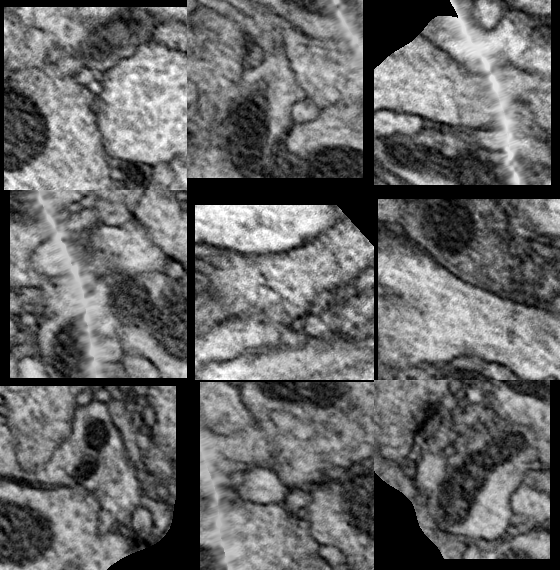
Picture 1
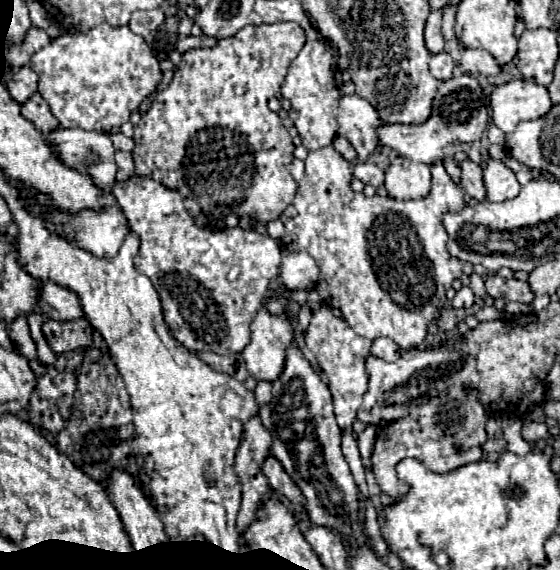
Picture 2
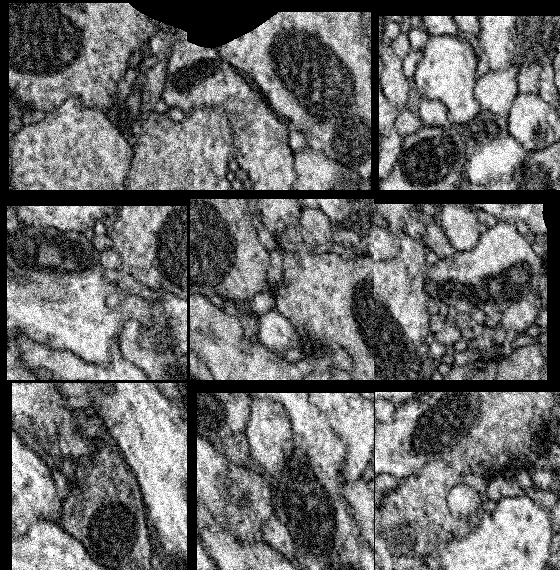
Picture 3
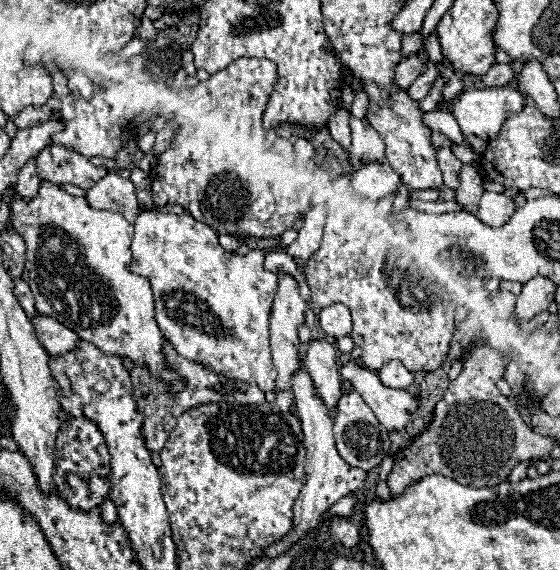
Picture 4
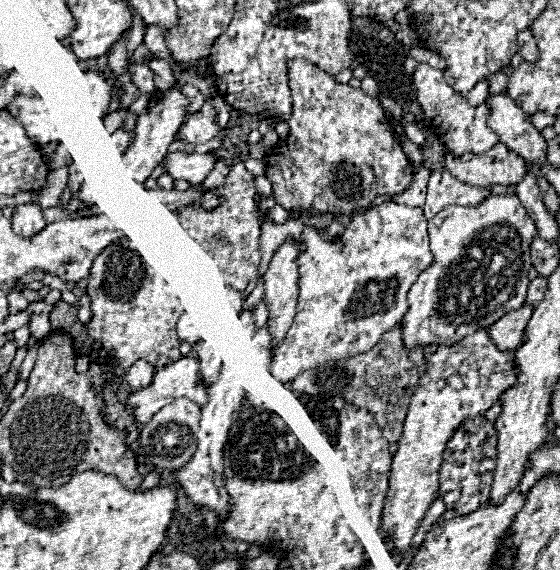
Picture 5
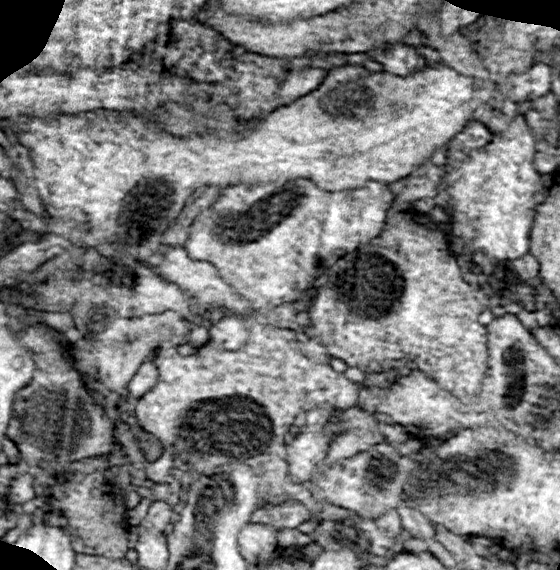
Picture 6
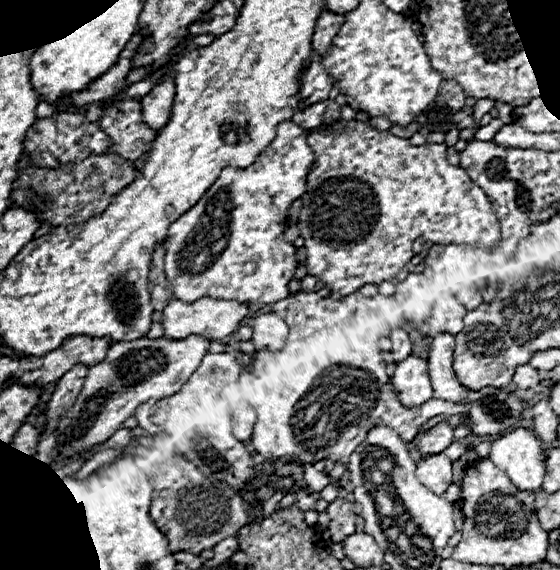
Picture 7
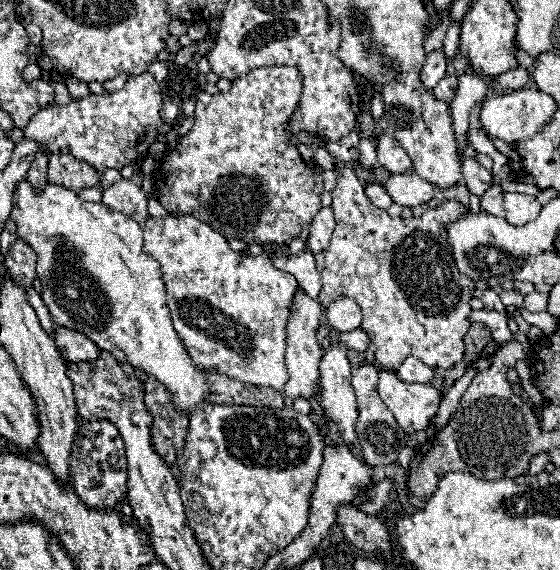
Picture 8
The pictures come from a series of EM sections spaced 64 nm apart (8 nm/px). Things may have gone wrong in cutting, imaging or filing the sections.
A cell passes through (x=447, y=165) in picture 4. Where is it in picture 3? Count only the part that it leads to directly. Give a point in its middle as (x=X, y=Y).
(x=436, y=237)

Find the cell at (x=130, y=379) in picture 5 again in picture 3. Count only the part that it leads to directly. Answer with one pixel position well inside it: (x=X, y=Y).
(x=384, y=411)

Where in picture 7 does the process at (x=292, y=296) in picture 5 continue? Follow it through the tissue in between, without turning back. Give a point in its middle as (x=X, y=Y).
(x=215, y=319)

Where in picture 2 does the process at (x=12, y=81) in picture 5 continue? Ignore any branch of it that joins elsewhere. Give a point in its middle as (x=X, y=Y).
(x=477, y=64)

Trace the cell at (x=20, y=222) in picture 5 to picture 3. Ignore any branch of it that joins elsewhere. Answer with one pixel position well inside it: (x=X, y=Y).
(x=462, y=226)

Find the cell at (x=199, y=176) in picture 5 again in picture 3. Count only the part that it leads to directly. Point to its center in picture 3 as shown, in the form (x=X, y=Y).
(x=375, y=244)

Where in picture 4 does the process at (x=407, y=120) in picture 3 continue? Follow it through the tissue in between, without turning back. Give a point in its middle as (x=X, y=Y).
(x=422, y=85)

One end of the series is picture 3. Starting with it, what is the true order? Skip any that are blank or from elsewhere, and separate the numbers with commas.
3, 1, 2, 7, 6, 8, 4, 5

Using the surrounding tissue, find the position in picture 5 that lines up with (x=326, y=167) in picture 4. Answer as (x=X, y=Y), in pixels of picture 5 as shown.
(x=229, y=153)

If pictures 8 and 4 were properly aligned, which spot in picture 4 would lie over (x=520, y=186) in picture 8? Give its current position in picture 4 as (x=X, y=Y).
(x=498, y=182)

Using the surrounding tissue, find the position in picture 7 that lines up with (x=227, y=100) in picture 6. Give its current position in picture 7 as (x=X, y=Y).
(x=114, y=158)

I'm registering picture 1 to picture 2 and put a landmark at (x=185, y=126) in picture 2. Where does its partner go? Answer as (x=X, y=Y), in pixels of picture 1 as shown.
(x=57, y=131)

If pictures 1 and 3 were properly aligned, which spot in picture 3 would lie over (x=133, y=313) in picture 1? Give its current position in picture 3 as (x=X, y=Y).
(x=356, y=134)

